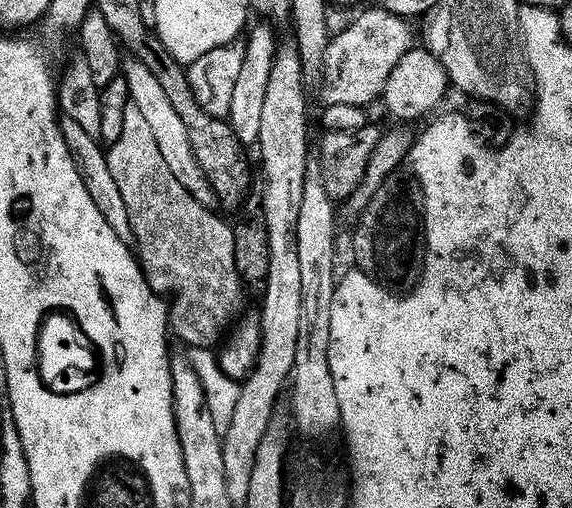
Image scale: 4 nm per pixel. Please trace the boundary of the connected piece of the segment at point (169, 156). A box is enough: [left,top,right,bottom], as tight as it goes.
[121,59,217,206]

